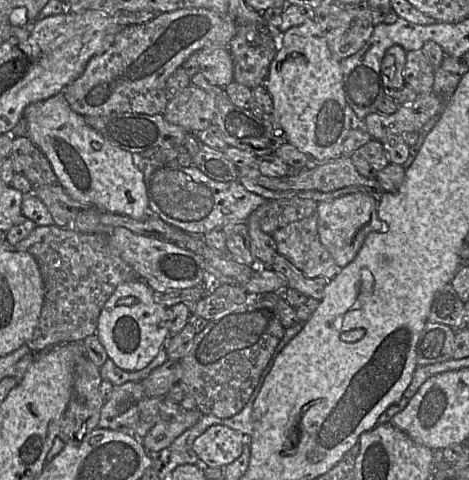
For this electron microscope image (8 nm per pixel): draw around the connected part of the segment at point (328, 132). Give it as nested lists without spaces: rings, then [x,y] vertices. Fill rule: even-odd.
[[[307,20],[281,34],[277,54],[263,86],[273,100],[274,109],[269,116],[288,143],[317,162],[336,160],[342,156],[343,143],[352,129],[359,129],[359,120],[345,98],[340,60],[332,54],[320,27],[314,20]]]

